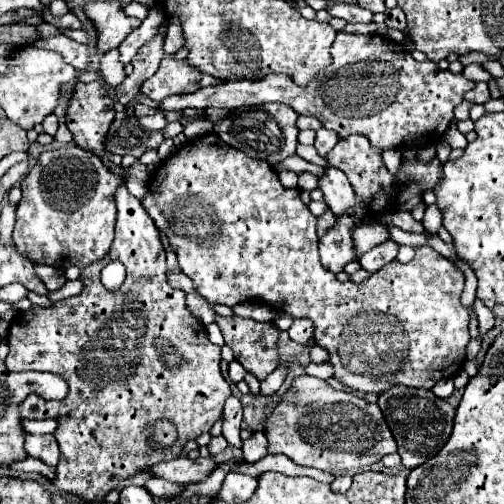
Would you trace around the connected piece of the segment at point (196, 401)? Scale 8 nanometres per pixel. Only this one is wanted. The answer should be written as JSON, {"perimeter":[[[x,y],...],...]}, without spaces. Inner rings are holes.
{"perimeter":[[[122,181],[120,187],[116,189],[114,199],[116,199],[116,207],[118,207],[116,237],[114,237],[114,243],[112,243],[112,247],[110,247],[110,253],[108,253],[102,261],[96,261],[96,263],[92,263],[90,267],[86,267],[86,269],[82,271],[80,277],[82,277],[82,281],[84,281],[84,291],[82,291],[80,295],[76,295],[76,297],[68,297],[68,299],[60,301],[60,303],[54,303],[54,305],[48,307],[48,309],[36,305],[36,307],[32,307],[30,311],[20,313],[20,317],[14,317],[14,319],[12,319],[10,331],[8,331],[8,347],[10,347],[10,353],[8,353],[8,357],[6,357],[6,367],[8,367],[10,371],[30,371],[30,369],[34,369],[34,371],[48,371],[48,373],[60,375],[60,377],[68,383],[68,395],[66,395],[62,401],[46,401],[46,399],[42,399],[40,395],[30,393],[30,395],[24,399],[24,403],[20,405],[20,415],[22,415],[24,419],[48,419],[48,417],[58,419],[58,429],[56,429],[54,437],[56,437],[56,441],[58,441],[58,445],[60,445],[60,461],[58,461],[58,465],[56,465],[54,485],[56,485],[60,491],[80,495],[80,497],[84,497],[84,499],[88,499],[88,501],[104,501],[104,495],[106,495],[108,491],[116,489],[116,485],[118,485],[122,479],[134,475],[134,473],[138,473],[138,471],[142,471],[148,463],[154,463],[154,461],[160,461],[160,459],[168,459],[168,457],[180,455],[180,451],[184,449],[184,445],[186,445],[190,439],[196,439],[196,437],[200,437],[202,433],[210,431],[210,427],[218,421],[218,417],[220,417],[220,413],[222,413],[224,401],[232,395],[232,393],[230,393],[230,385],[226,383],[226,379],[224,379],[222,373],[220,373],[220,361],[222,361],[222,357],[220,357],[220,347],[214,345],[214,343],[210,343],[210,339],[208,339],[208,335],[206,335],[204,323],[200,323],[198,319],[194,319],[194,317],[190,315],[190,311],[188,311],[186,305],[184,305],[184,297],[174,297],[172,291],[166,293],[166,287],[172,287],[172,285],[168,283],[168,277],[166,277],[166,253],[164,253],[164,247],[162,247],[162,243],[160,243],[160,237],[158,237],[158,227],[154,225],[154,221],[150,219],[150,215],[148,215],[146,209],[142,207],[140,199],[136,199],[134,195],[128,193],[124,181]],[[114,259],[118,259],[118,261],[124,263],[124,267],[126,267],[126,281],[122,283],[120,289],[108,291],[108,289],[104,289],[104,285],[100,283],[100,271],[102,271],[102,267],[104,267],[106,263],[110,263],[110,261],[114,261]],[[156,337],[166,337],[166,339],[186,357],[186,363],[184,363],[184,367],[182,367],[182,373],[180,373],[180,371],[170,371],[170,369],[162,367],[160,355],[158,355],[158,351],[156,351],[156,347],[154,347],[154,339],[156,339]],[[160,419],[162,419],[162,421],[170,421],[170,423],[176,425],[176,429],[178,429],[178,439],[176,439],[174,445],[164,447],[164,449],[158,453],[158,457],[156,457],[156,455],[154,455],[156,449],[152,449],[154,445],[150,443],[152,439],[150,439],[150,435],[148,435],[148,425],[154,423],[154,421],[160,421]]]}

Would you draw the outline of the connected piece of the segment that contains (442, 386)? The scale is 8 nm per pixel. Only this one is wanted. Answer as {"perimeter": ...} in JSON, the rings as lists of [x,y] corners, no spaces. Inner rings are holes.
{"perimeter":[[[440,379],[440,381],[432,387],[432,393],[436,393],[436,395],[438,395],[438,397],[442,397],[442,399],[450,397],[450,395],[452,395],[452,391],[454,391],[452,379]]]}

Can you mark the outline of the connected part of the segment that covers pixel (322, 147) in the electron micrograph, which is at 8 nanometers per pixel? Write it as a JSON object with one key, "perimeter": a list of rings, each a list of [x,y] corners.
{"perimeter":[[[318,129],[316,131],[316,141],[314,141],[314,147],[316,147],[316,151],[318,151],[318,155],[320,157],[328,157],[328,153],[332,151],[332,147],[338,143],[338,135],[336,133],[332,133],[332,131],[328,131],[328,129]]]}

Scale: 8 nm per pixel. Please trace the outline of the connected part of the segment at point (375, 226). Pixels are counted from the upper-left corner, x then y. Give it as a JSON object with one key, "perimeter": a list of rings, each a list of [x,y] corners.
{"perimeter":[[[368,221],[364,225],[358,225],[354,229],[354,247],[356,247],[354,253],[360,257],[366,251],[370,251],[374,245],[386,241],[388,237],[390,237],[388,231],[380,223],[376,223],[376,221]]]}

